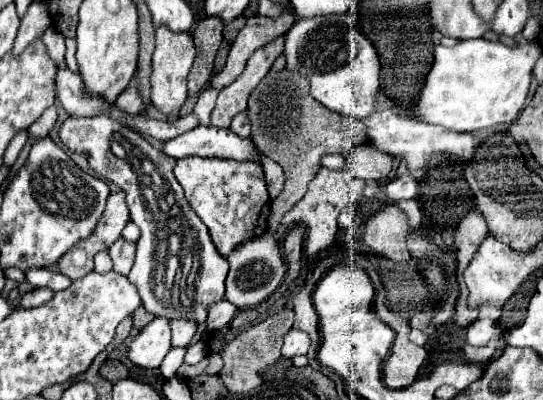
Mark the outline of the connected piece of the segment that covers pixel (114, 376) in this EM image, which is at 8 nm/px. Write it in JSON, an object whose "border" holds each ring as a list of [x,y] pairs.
{"border":[[[106,360],[102,364],[102,368],[100,368],[100,376],[110,380],[110,382],[116,382],[116,380],[128,376],[128,368],[122,362],[118,362],[118,360]]]}

